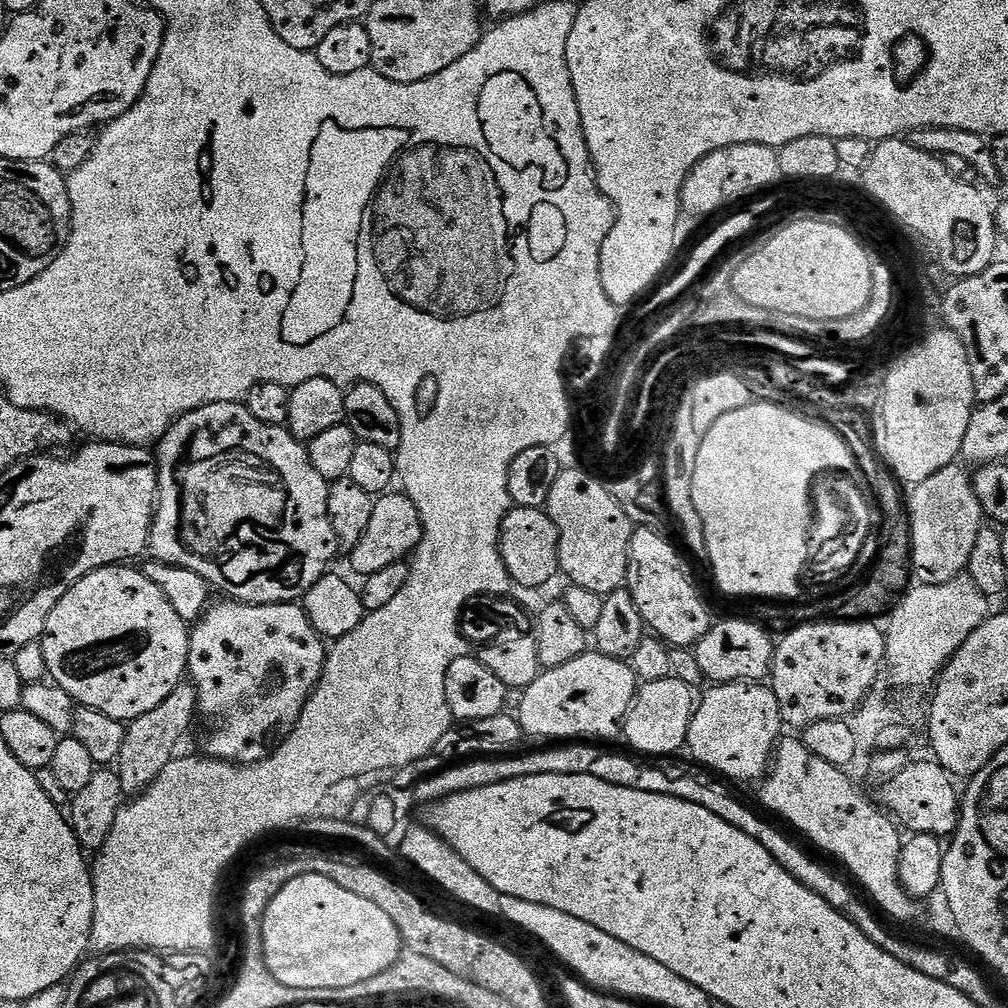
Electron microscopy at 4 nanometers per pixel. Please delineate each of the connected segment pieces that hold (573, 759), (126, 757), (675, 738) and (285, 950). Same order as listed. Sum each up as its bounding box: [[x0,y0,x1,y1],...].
[[427,742,602,798],[118,682,198,798],[622,675,694,756],[263,872,402,990]]

